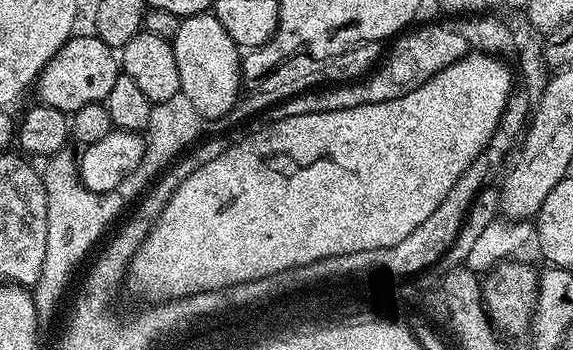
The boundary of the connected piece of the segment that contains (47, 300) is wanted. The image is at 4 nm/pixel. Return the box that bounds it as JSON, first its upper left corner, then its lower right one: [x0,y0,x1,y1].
[31,150,126,321]

